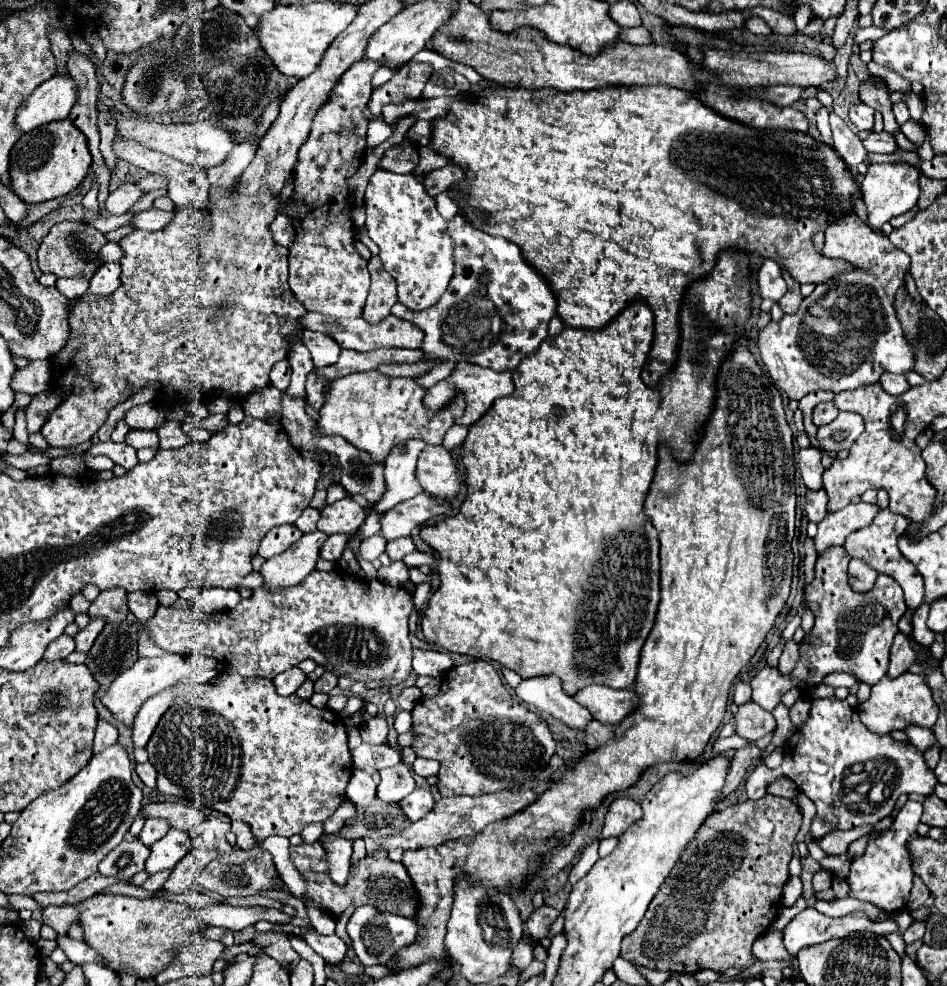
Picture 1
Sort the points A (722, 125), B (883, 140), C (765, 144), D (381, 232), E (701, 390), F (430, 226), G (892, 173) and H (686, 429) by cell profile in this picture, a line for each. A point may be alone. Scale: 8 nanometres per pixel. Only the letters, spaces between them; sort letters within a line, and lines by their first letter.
A C
B
D F
E H
G

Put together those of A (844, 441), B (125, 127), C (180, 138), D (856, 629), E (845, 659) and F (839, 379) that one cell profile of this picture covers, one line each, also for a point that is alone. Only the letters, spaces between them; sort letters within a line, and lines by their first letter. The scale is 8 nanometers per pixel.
A
B C
D E
F

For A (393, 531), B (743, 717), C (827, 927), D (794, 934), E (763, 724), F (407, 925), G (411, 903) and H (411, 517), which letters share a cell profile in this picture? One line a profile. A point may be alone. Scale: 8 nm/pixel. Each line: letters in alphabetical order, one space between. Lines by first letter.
A H
B E
C D
F
G

